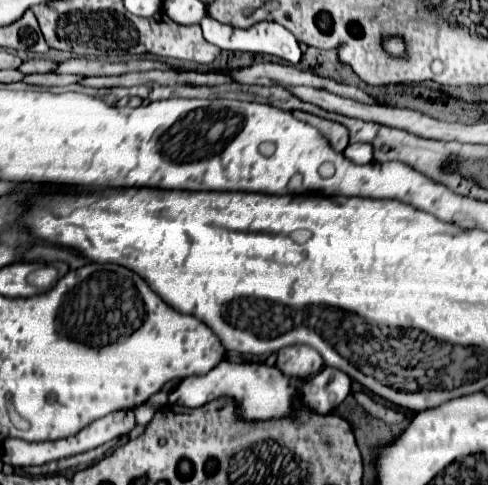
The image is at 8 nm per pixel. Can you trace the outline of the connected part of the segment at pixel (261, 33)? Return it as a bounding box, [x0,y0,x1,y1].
[201,16,301,64]

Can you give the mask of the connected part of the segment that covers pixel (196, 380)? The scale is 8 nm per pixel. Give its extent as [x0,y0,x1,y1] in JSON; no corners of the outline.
[168,358,352,422]

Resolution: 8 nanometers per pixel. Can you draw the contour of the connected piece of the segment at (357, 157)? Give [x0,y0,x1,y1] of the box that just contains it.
[343,142,373,164]

